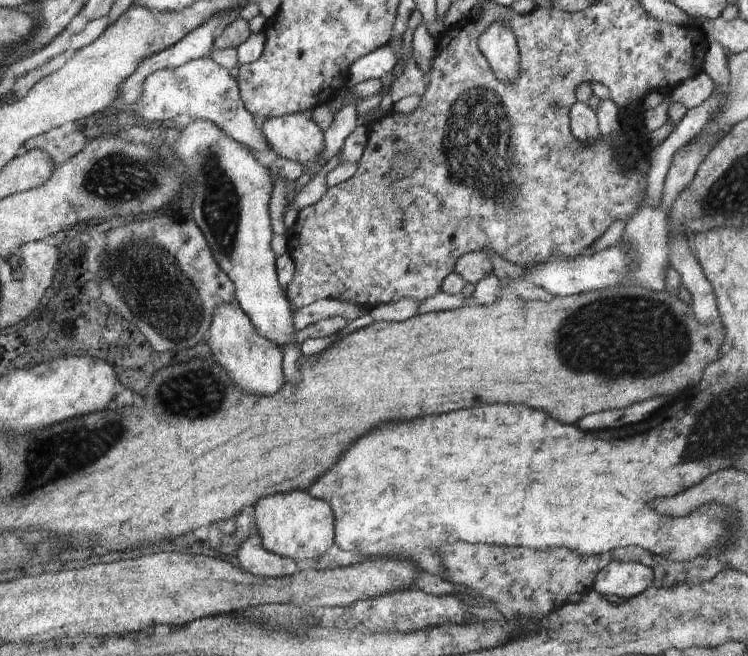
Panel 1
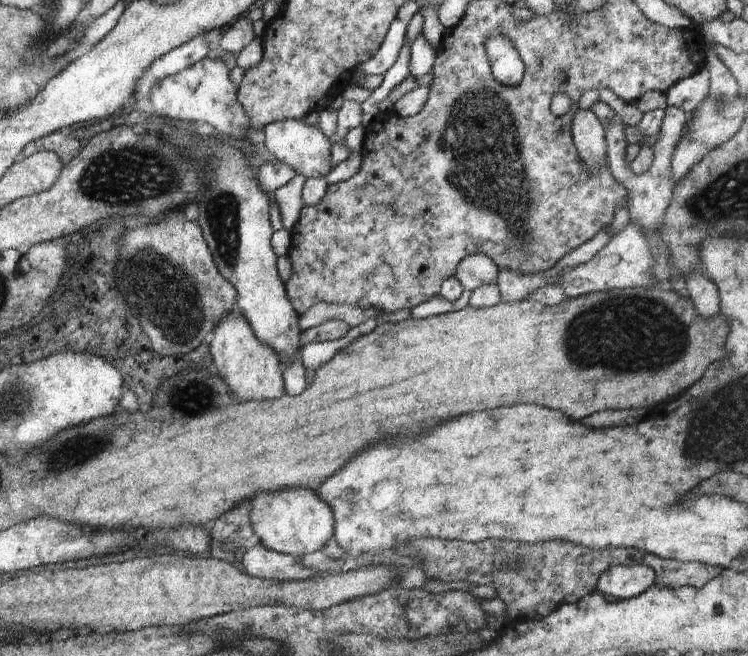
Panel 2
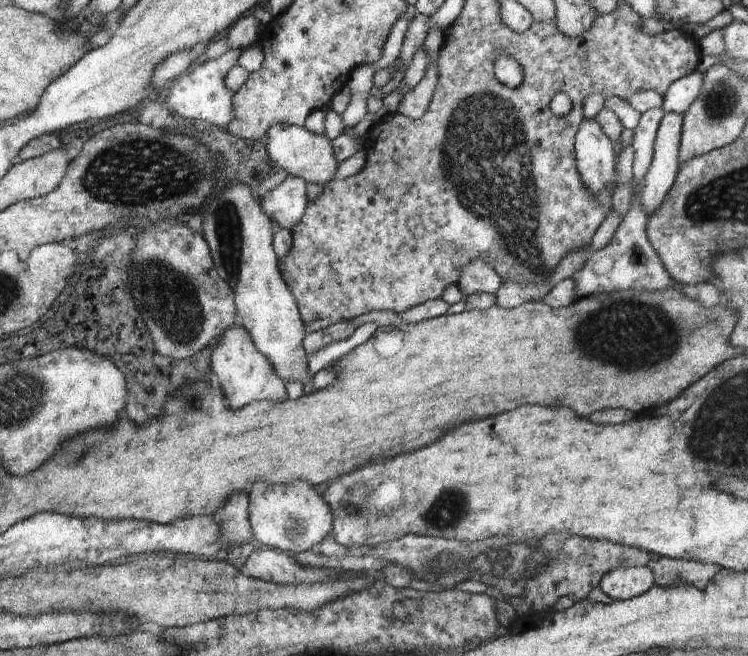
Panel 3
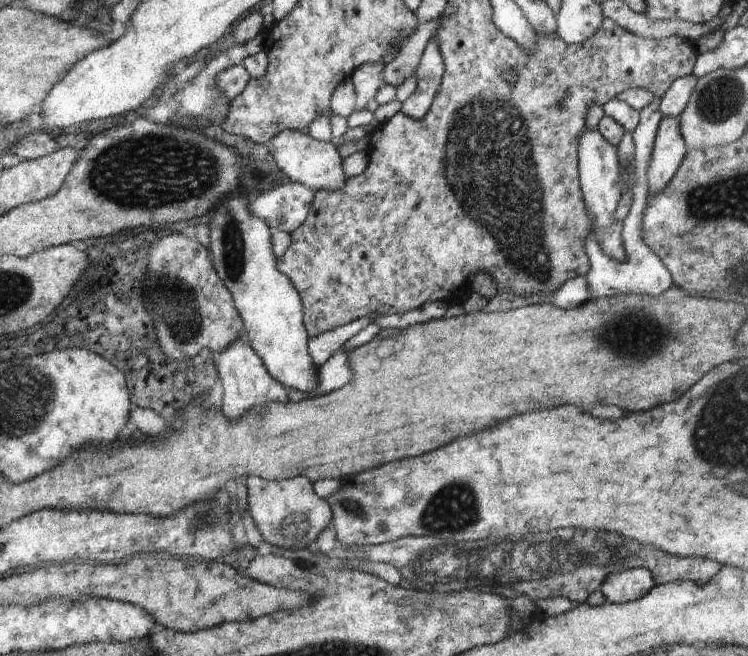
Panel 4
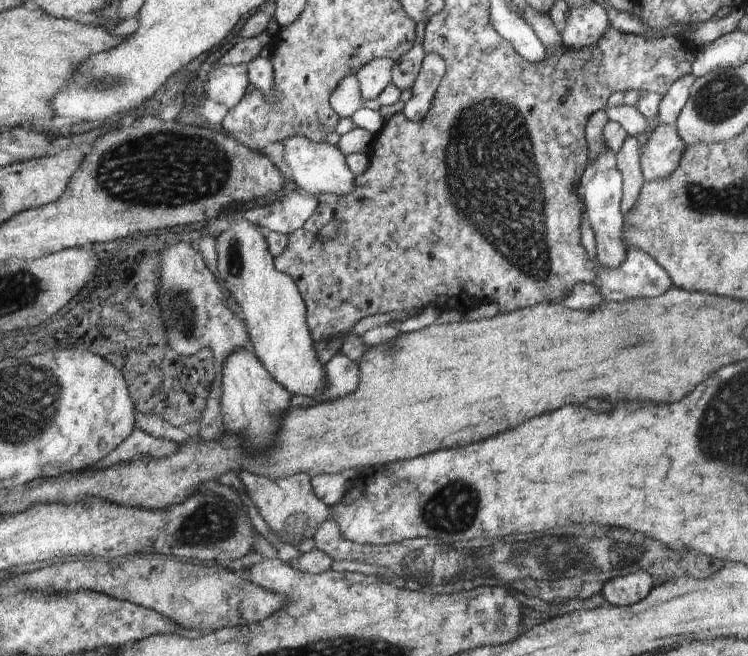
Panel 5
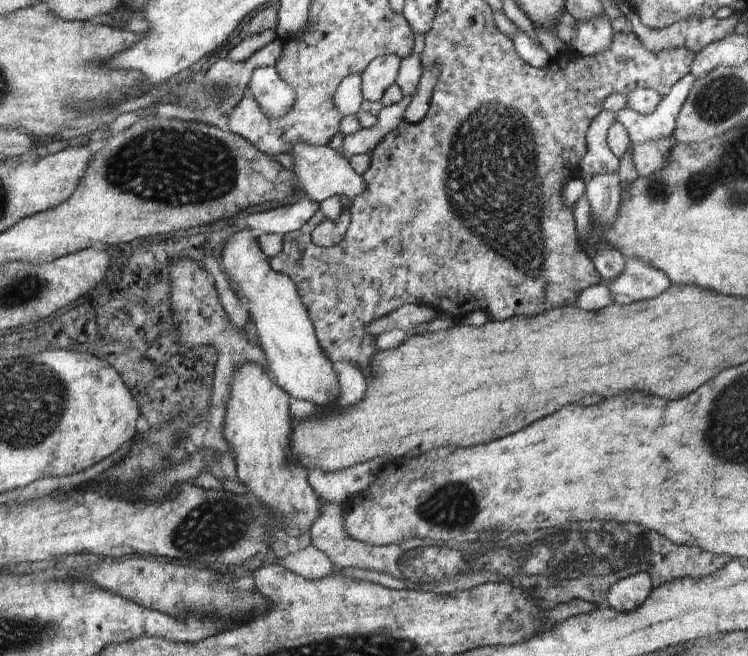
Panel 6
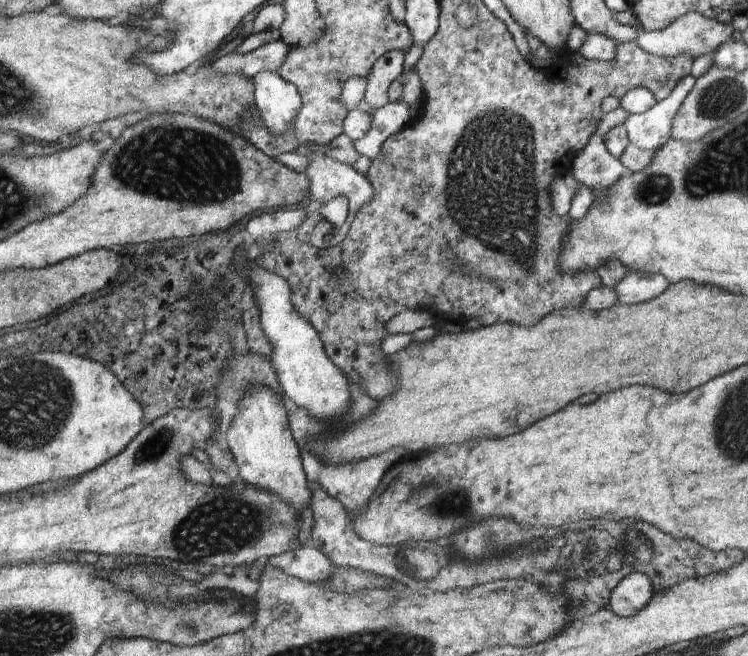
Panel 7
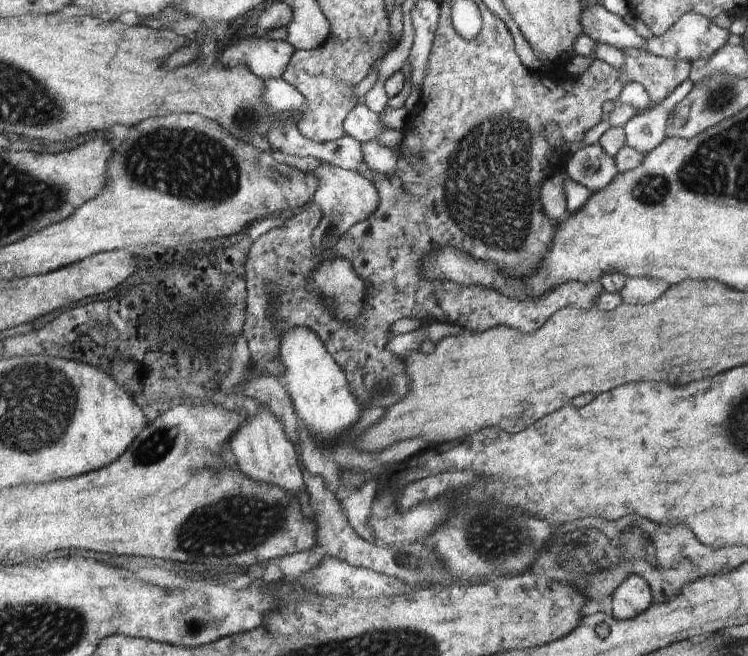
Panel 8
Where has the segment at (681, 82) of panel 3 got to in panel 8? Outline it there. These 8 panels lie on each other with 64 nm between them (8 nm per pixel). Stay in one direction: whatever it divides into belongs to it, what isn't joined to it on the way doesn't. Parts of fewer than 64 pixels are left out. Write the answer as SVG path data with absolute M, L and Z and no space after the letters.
M690 79L683 82L660 104L654 104L648 112L642 112L634 116L632 120L623 126L624 142L628 148L636 150L638 154L648 154L666 139L666 122L668 114L674 110L674 106L682 102L683 98L695 84Z

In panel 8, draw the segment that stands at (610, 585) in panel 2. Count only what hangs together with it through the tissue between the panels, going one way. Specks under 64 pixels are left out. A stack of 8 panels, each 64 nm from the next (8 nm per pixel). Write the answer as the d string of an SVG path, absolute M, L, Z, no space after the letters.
M628 576L611 594L612 616L618 620L632 620L644 614L652 606L653 594L650 585L642 576Z

